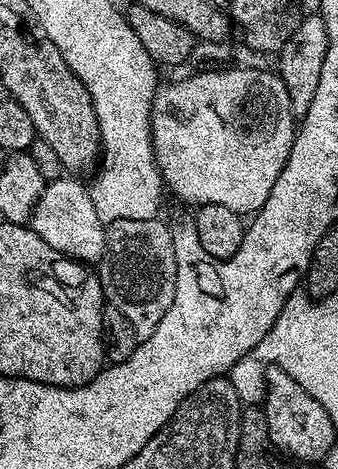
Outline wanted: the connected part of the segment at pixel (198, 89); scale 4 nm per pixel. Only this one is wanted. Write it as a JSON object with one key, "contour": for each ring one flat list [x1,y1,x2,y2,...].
{"contour":[[233,67,230,71,201,71,198,75,191,76,189,83,185,79,177,79,166,87,165,84,158,86,153,92,153,113,149,116,149,128,153,130,153,158,157,161,157,168,161,170,162,184,168,190,170,187,183,202,193,203,192,205,227,205,227,209,236,211,242,217,249,217,260,211,267,197,271,197,271,189,275,189,275,181,279,173,283,173,283,165,287,165,287,157,291,153,295,116,291,109,291,97,287,97,287,89,280,75,269,71,260,71,257,67]]}

